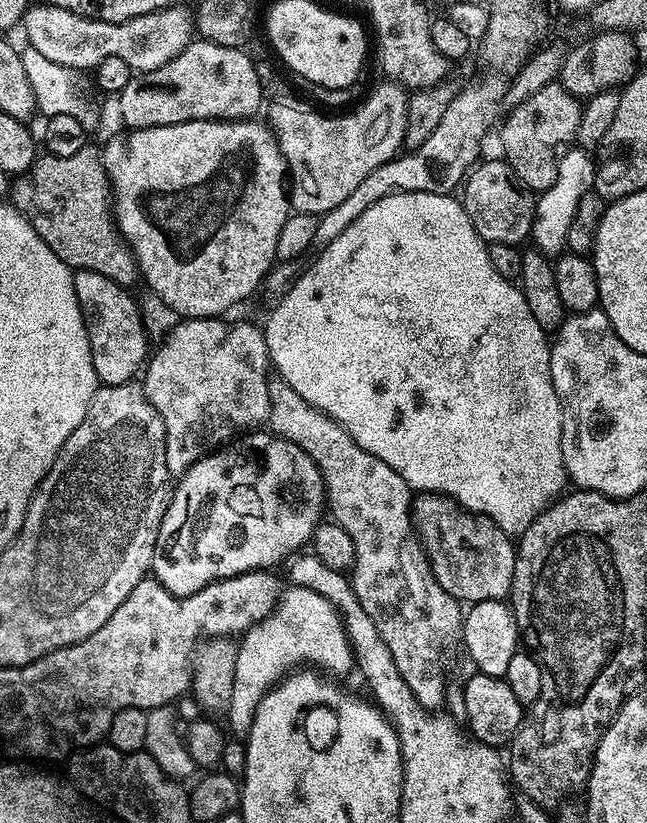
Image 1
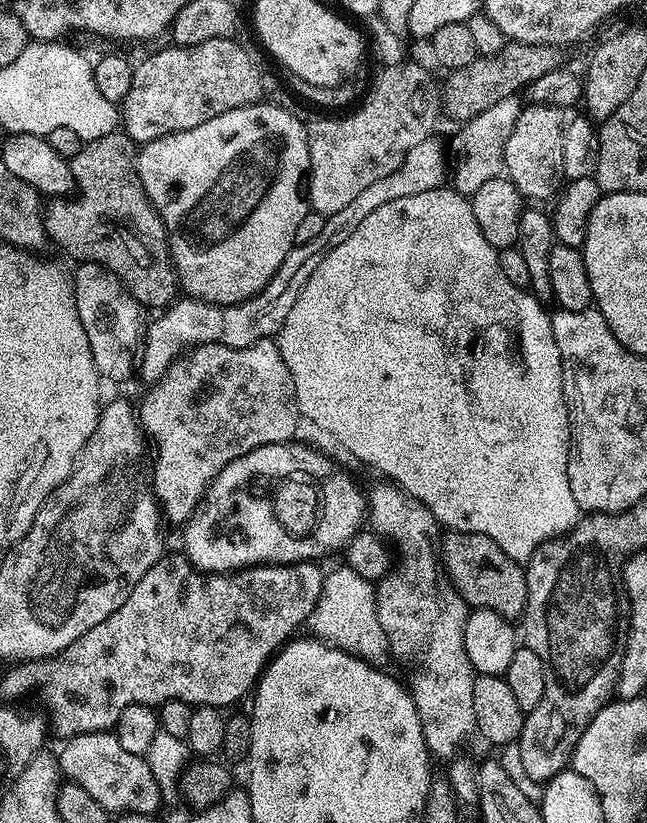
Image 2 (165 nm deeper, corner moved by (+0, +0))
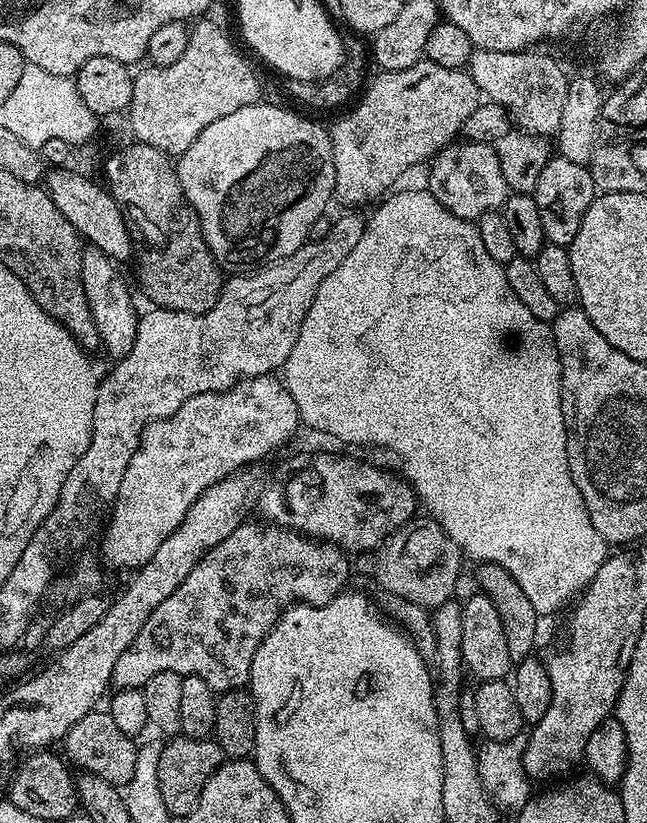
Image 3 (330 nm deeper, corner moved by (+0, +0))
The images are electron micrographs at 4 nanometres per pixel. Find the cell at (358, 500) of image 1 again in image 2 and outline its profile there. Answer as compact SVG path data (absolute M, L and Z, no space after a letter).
M387 487L370 492L366 516L371 531L387 541L394 540L407 552L408 580L393 575L376 584L379 621L392 646L391 655L395 659L397 656L408 671L406 687L418 710L428 751L437 761L448 762L461 755L460 747L467 742L468 735L476 732L474 678L477 673L472 671L470 658L466 658L464 637L470 605L460 597L451 580L442 579L442 564L434 551L442 528L434 514L403 488Z

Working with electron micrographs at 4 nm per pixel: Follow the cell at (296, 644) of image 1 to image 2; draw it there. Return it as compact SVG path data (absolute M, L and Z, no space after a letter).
M347 566L329 571L324 578L322 594L308 615L307 627L312 627L311 635L319 638L333 648L340 648L351 656L365 660L375 668L383 669L384 663L390 660L392 646L382 630L379 621L378 606L376 605L376 584L362 578L358 570Z

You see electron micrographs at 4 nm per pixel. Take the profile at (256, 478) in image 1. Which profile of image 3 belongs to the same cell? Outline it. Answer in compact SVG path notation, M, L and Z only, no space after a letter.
M316 452L313 456L292 456L272 477L264 489L259 489L258 504L265 521L290 528L303 536L337 544L349 554L379 549L380 545L417 515L418 501L411 484L399 475L383 472L364 460L352 456L335 456L332 452Z

